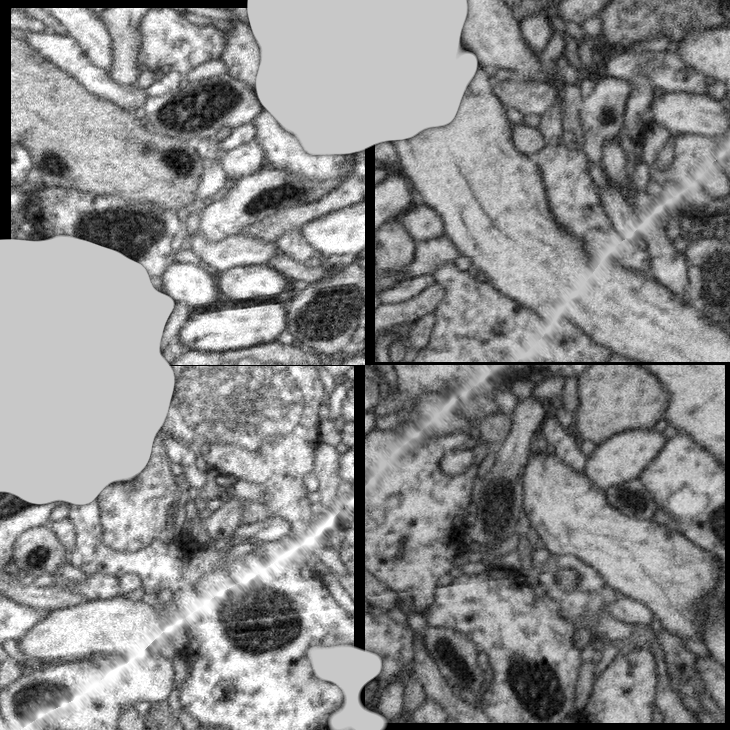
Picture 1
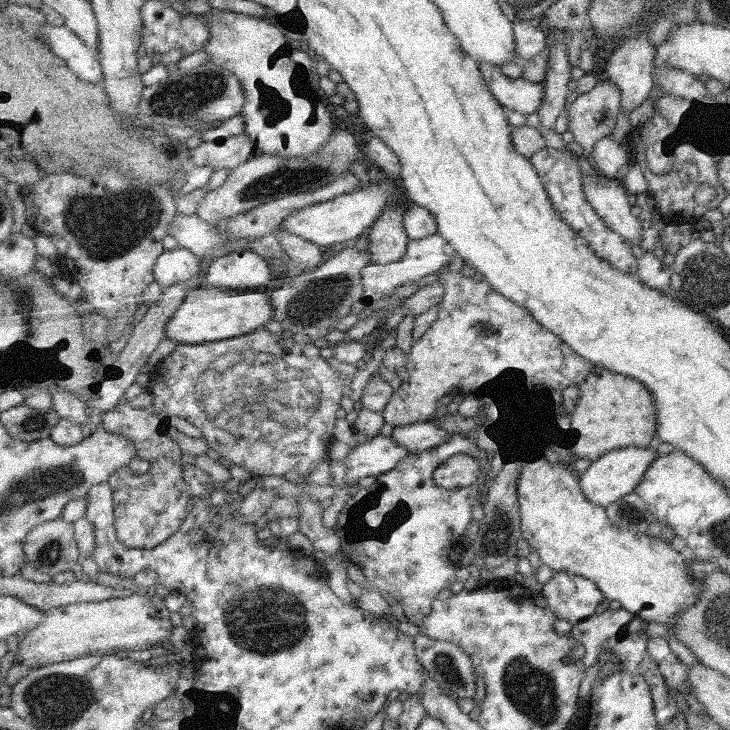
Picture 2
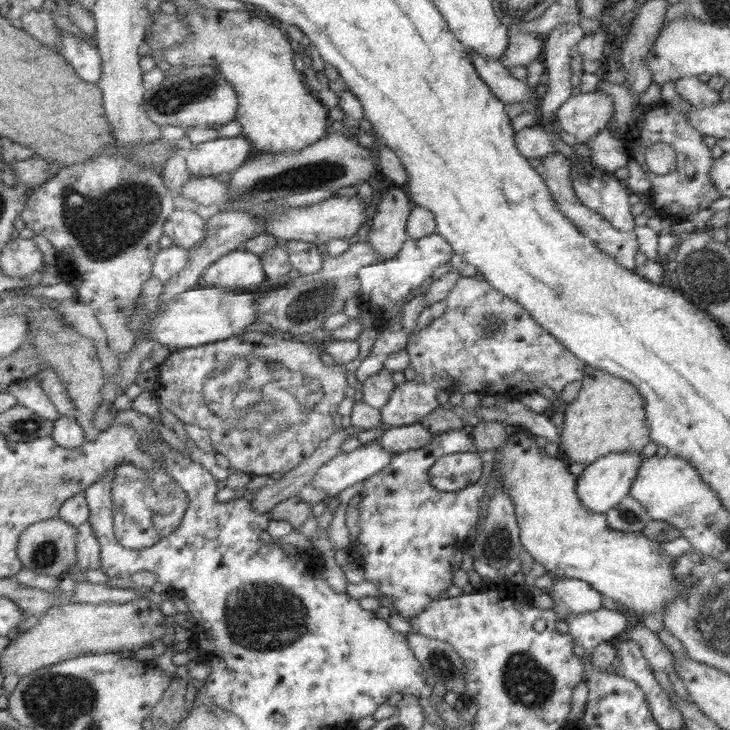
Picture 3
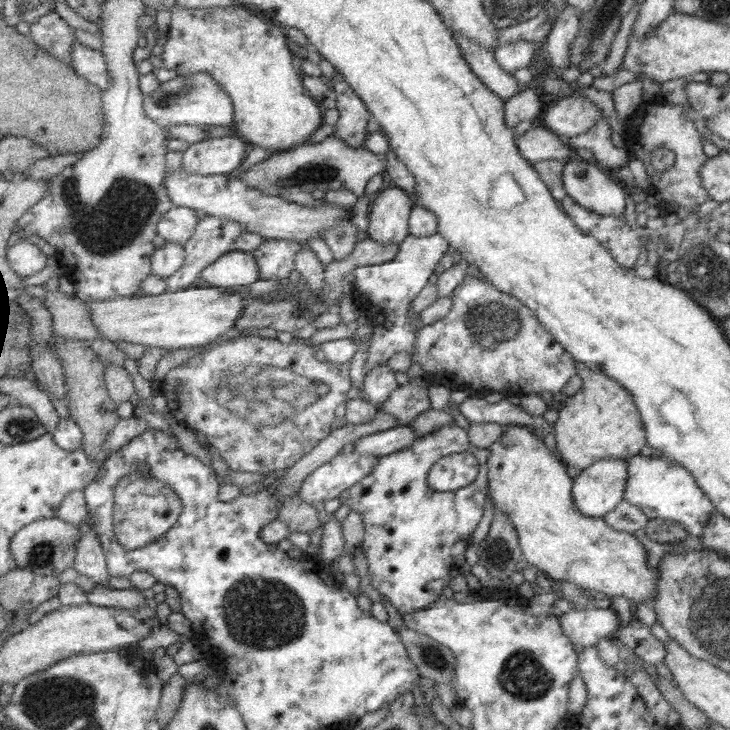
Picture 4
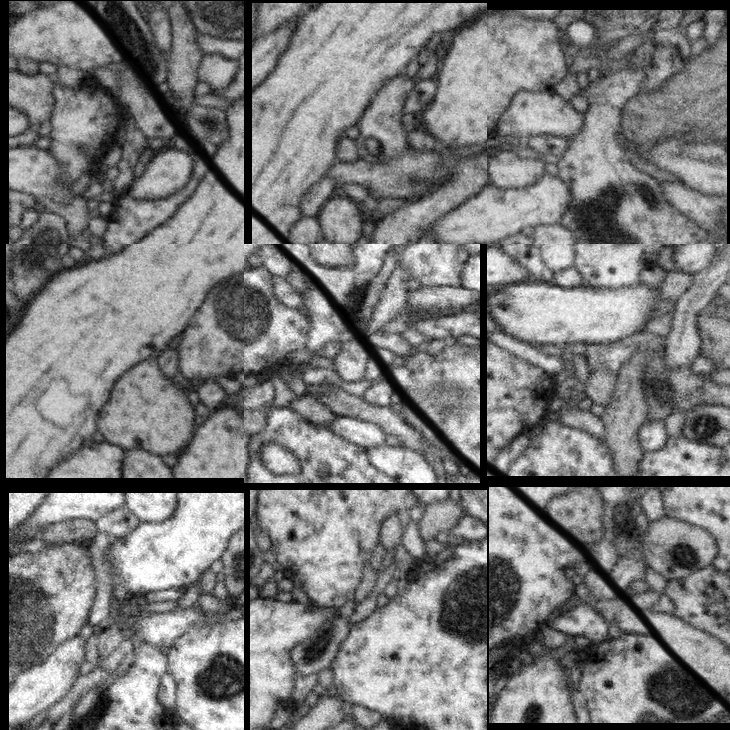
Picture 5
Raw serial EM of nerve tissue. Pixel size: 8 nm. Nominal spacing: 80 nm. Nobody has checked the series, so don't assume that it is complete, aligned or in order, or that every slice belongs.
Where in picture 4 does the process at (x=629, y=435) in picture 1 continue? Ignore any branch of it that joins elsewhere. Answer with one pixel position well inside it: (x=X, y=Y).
(x=597, y=491)

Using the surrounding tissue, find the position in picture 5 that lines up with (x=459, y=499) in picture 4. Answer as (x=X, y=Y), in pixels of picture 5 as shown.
(x=284, y=494)

